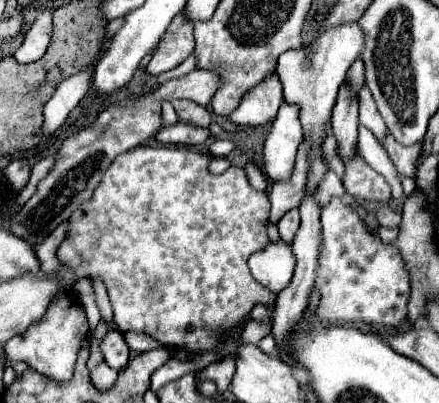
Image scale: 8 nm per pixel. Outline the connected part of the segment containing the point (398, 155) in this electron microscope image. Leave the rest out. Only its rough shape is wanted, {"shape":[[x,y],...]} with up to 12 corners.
{"shape":[[391,137],[379,139],[399,173],[417,177],[423,143],[401,145]]}

